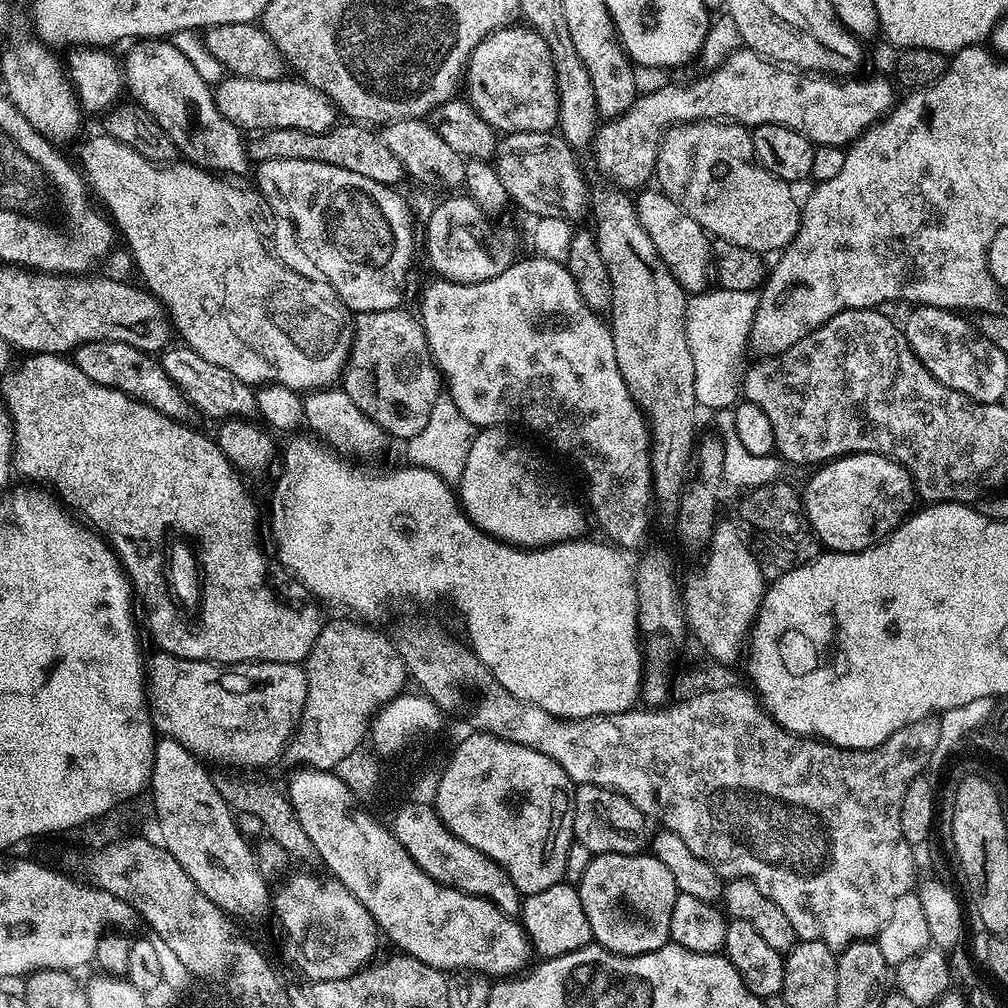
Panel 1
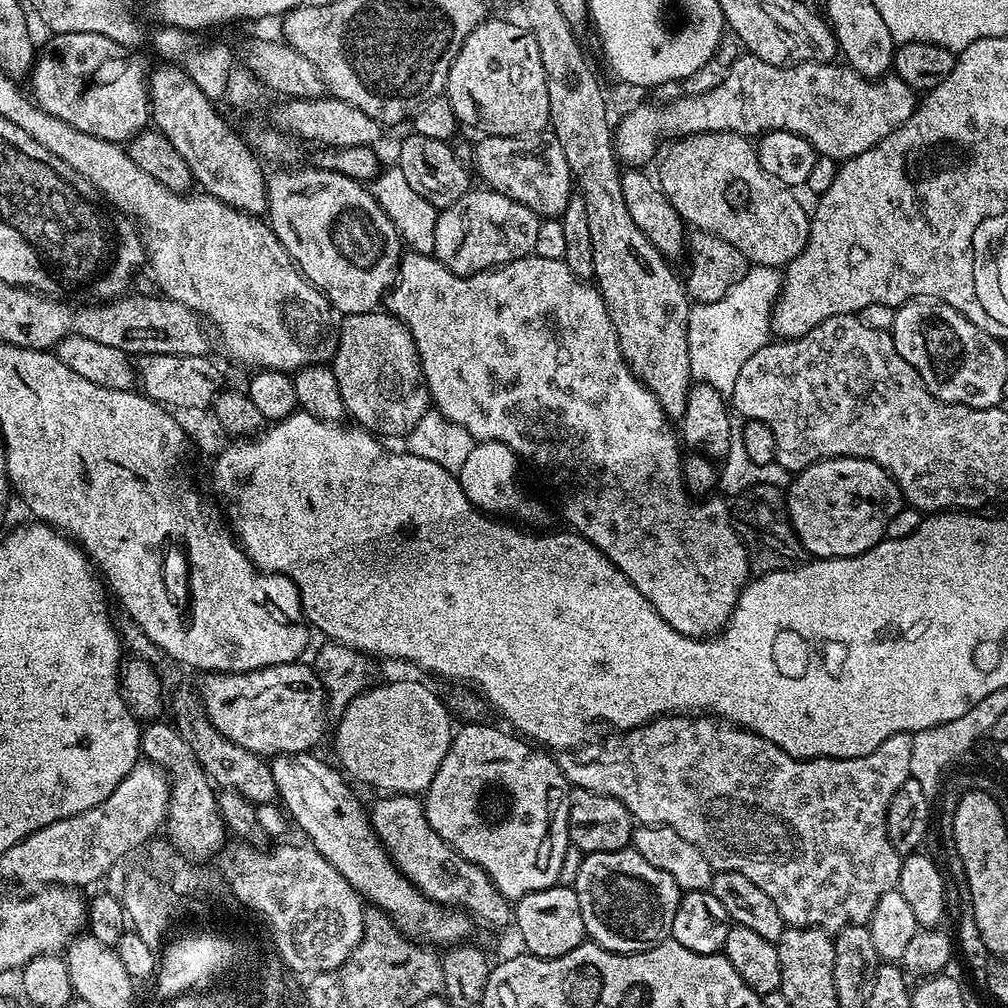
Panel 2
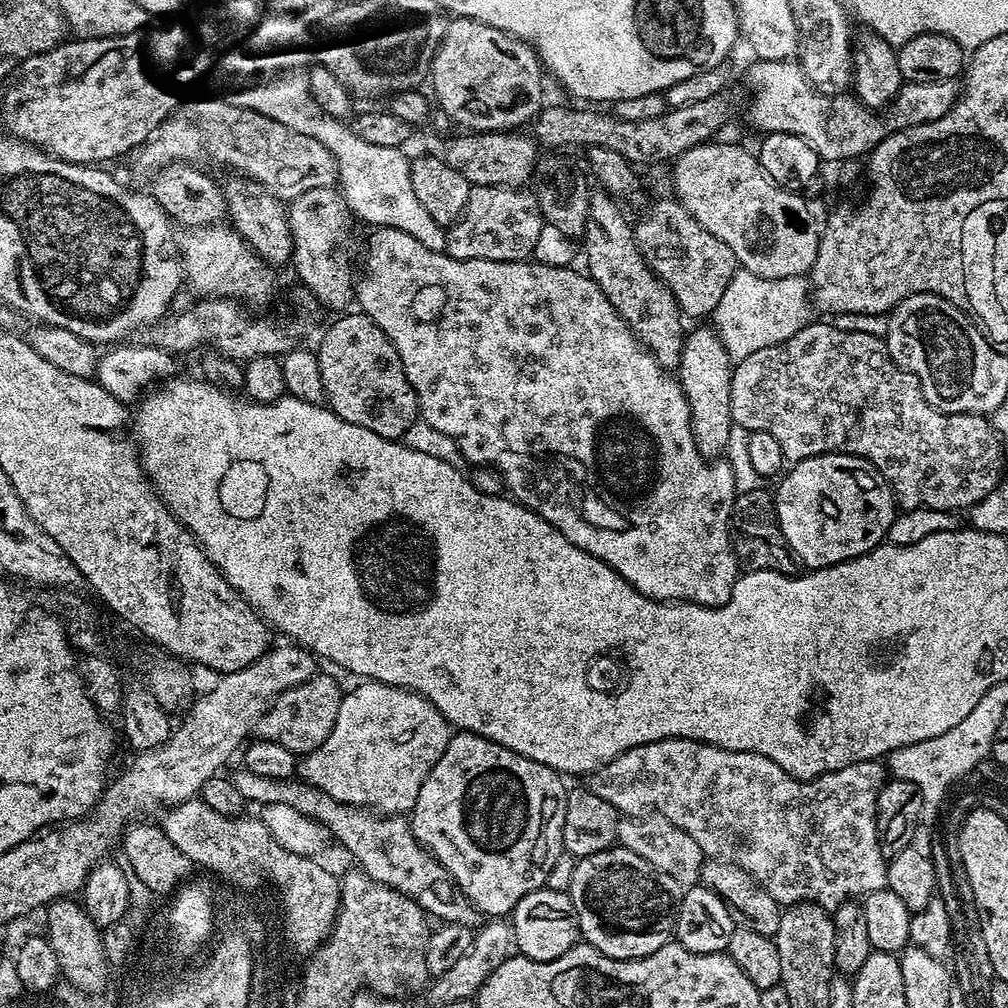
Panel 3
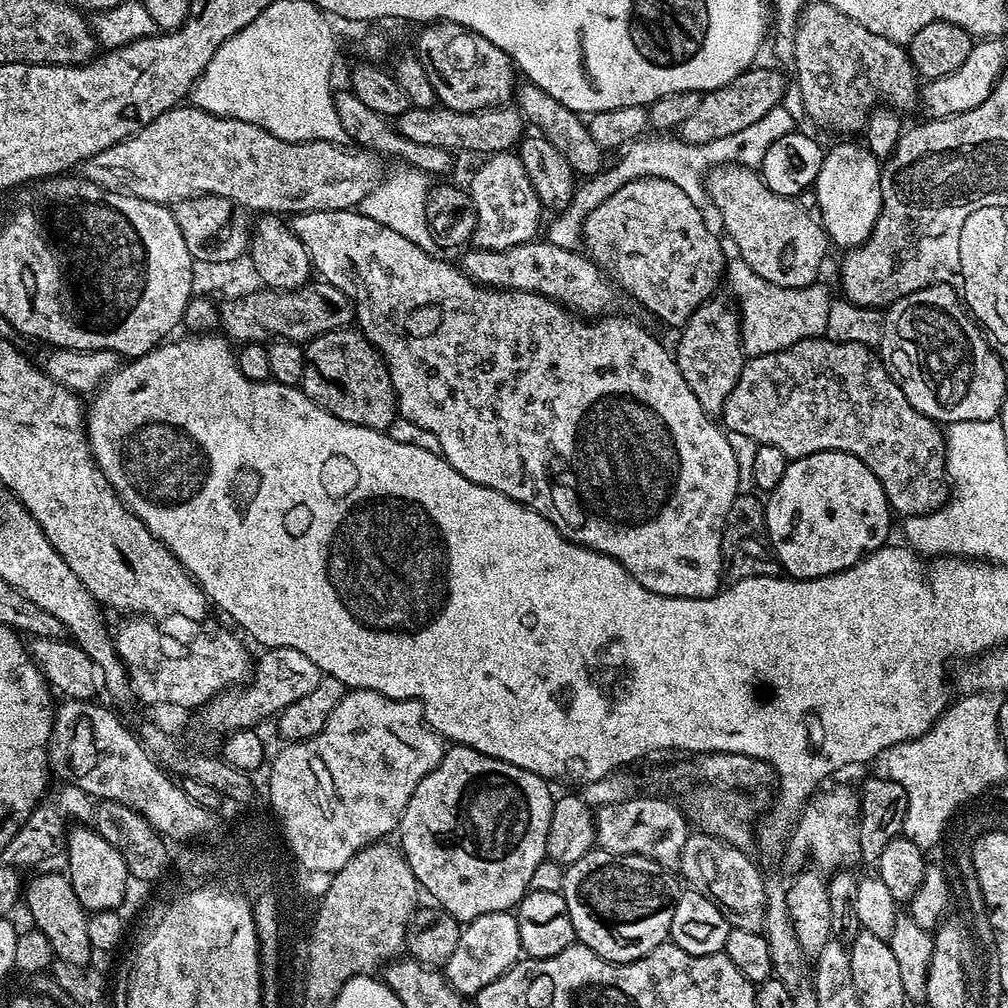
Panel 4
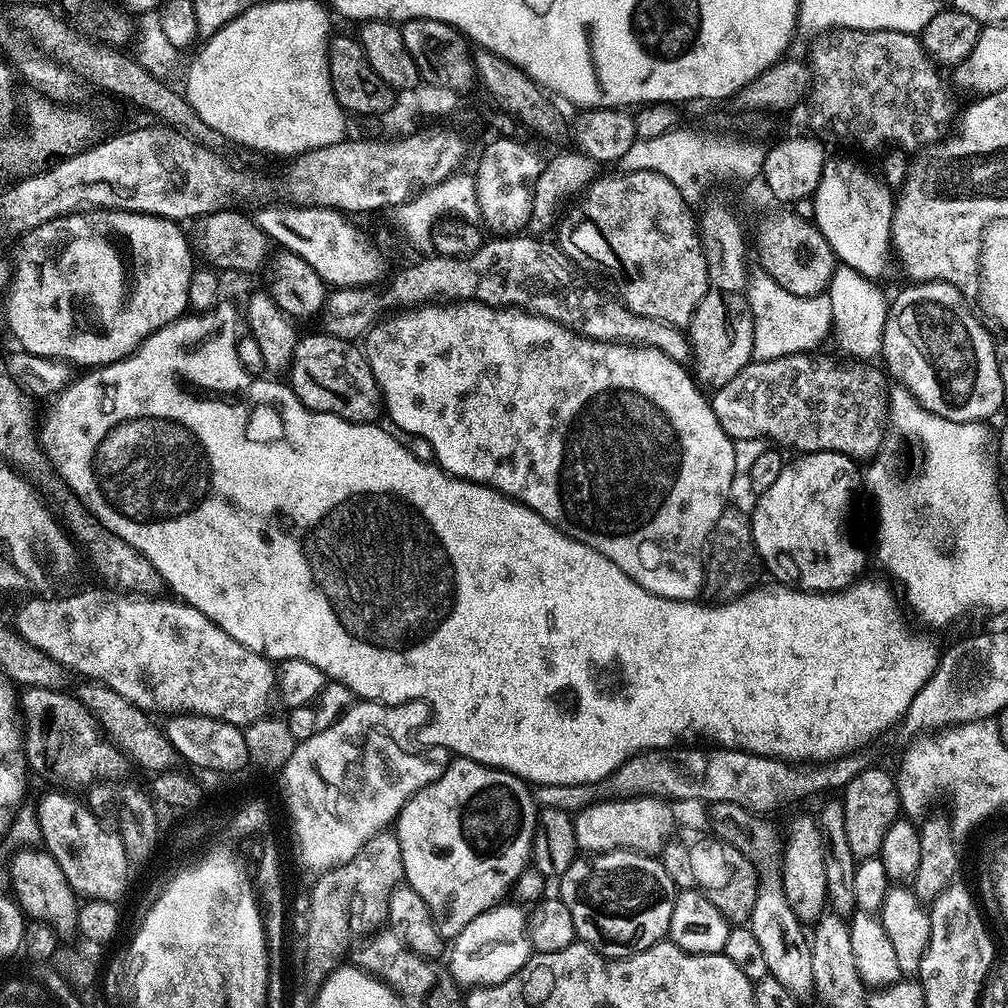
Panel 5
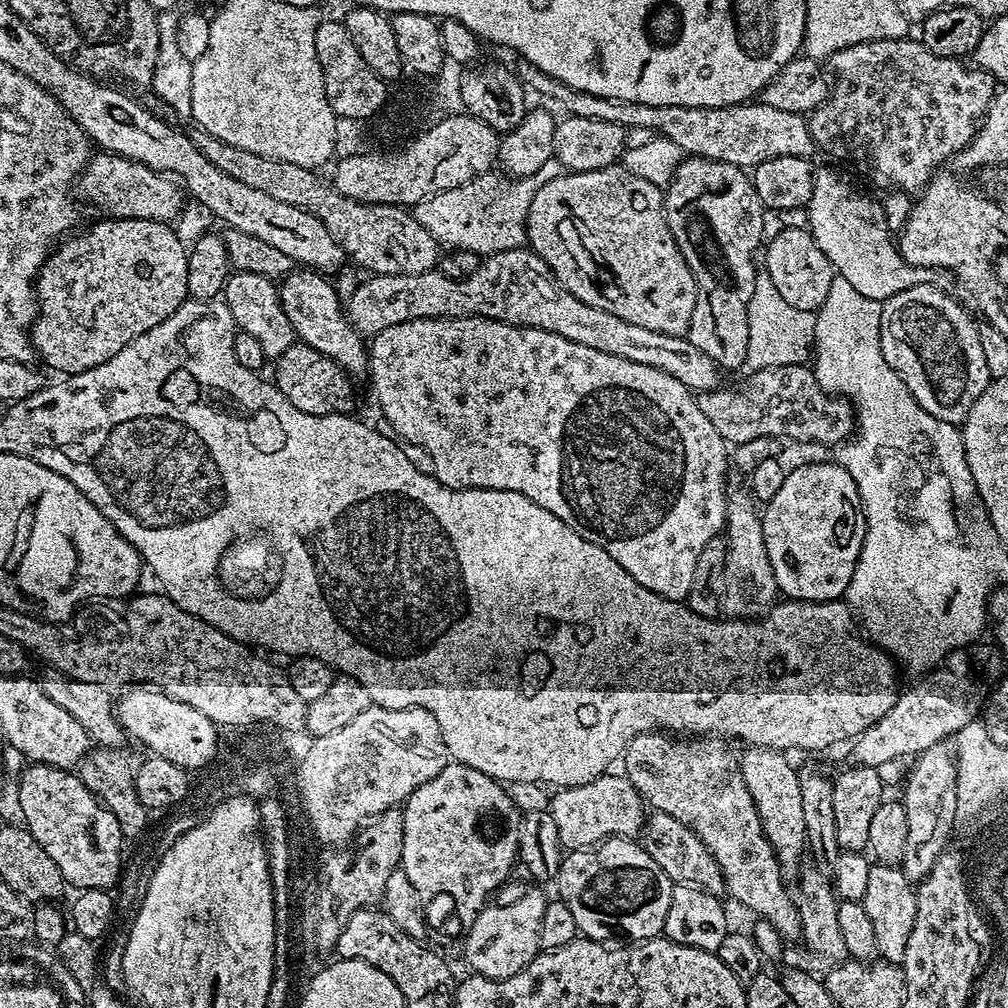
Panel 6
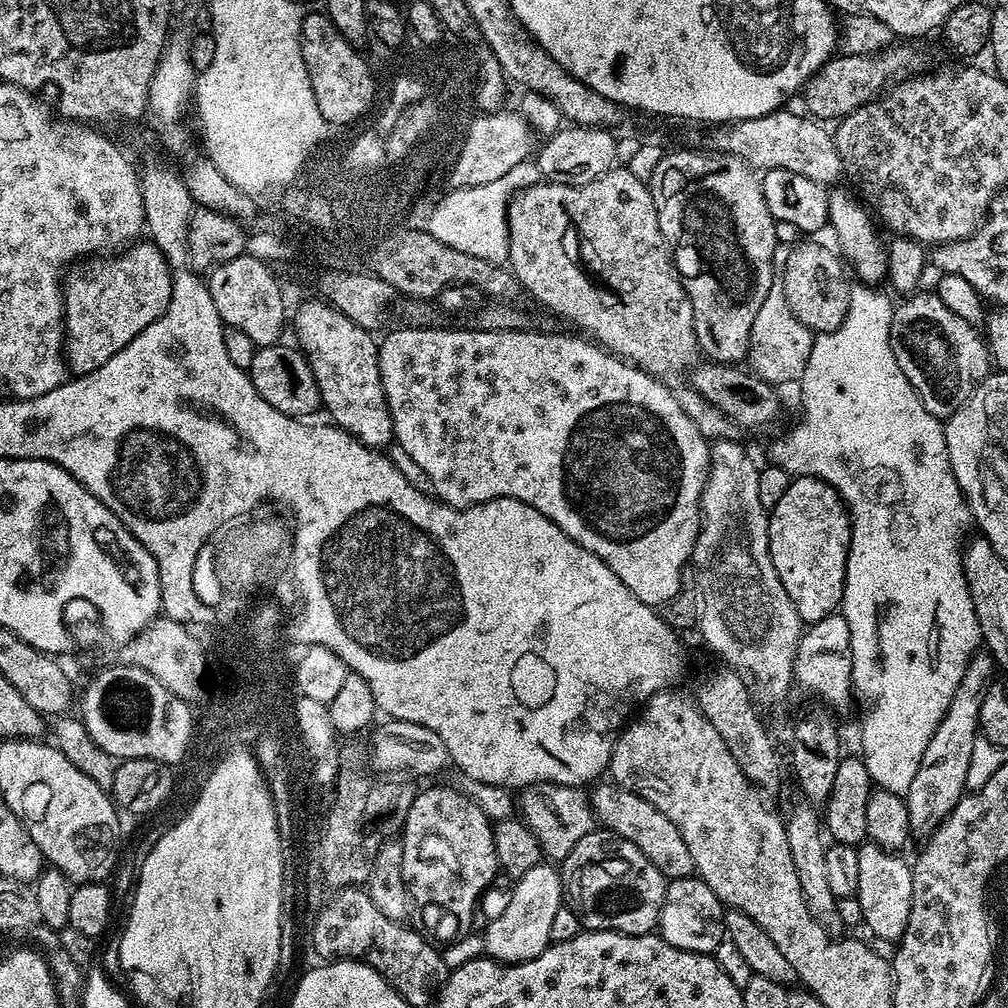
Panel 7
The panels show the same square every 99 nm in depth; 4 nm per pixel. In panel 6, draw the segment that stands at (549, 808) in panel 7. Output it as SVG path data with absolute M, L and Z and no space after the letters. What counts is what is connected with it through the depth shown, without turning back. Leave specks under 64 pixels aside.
M605 774L594 778L594 782L586 782L582 786L561 788L551 797L550 811L554 818L554 826L558 828L561 849L568 852L579 852L581 848L595 848L602 840L612 836L621 836L623 840L639 837L646 825L646 805L638 790L623 774Z

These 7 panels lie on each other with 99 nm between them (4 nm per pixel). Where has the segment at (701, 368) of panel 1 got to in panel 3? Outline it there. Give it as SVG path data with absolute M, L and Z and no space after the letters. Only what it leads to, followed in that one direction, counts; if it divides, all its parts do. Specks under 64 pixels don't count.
M740 268L734 278L730 278L730 286L719 293L715 304L710 324L734 362L748 360L756 356L758 350L766 350L794 338L798 330L808 327L814 313L810 284L804 276L758 278L758 274L750 274L750 270L745 268Z

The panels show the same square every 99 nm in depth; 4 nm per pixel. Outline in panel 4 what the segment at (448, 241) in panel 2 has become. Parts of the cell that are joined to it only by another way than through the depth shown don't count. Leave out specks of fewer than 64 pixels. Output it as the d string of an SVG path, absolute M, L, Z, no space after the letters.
M515 151L493 152L487 157L488 160L472 176L472 188L470 195L472 205L476 207L476 229L472 232L471 243L476 248L485 248L501 252L512 246L527 244L528 241L537 239L536 227L540 224L542 209L538 194L534 194L534 186L522 166L519 155Z

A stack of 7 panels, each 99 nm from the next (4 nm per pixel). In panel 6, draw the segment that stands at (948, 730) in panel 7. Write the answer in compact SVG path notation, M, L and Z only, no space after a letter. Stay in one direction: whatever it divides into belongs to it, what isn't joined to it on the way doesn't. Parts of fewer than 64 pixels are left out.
M941 743L926 749L911 761L912 768L910 764L907 769L902 803L908 819L909 849L925 848L926 851L936 854L949 847L948 835L952 832L952 823L957 823L958 820L956 814L958 810L958 782L956 781L958 770L953 749L946 747L948 746Z

